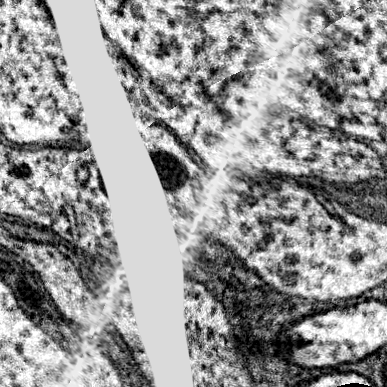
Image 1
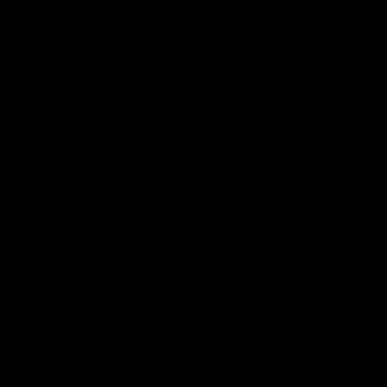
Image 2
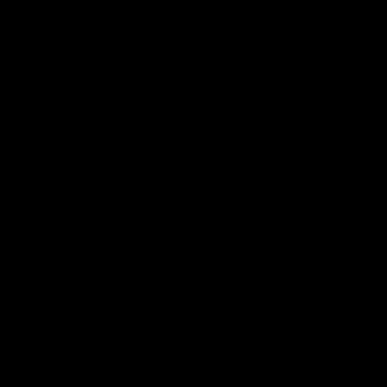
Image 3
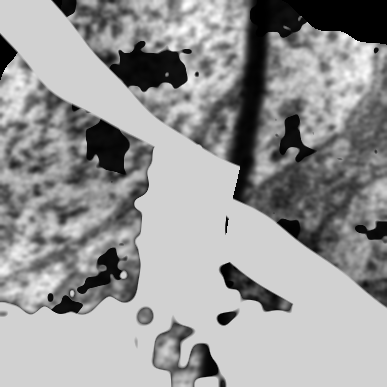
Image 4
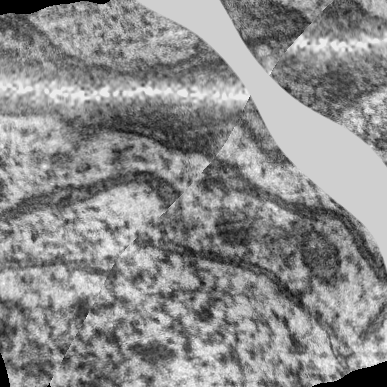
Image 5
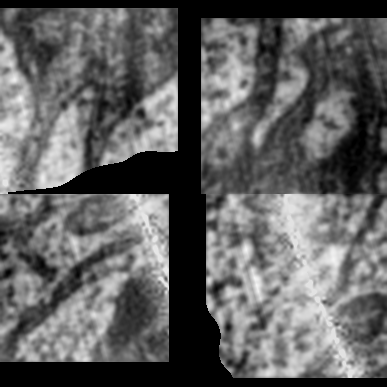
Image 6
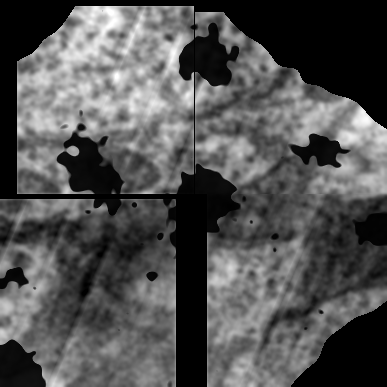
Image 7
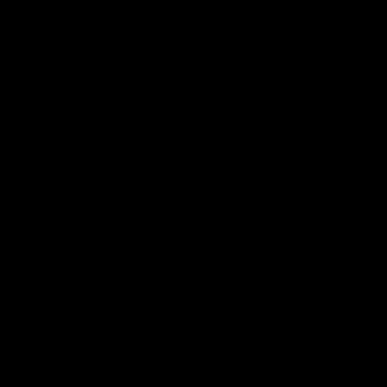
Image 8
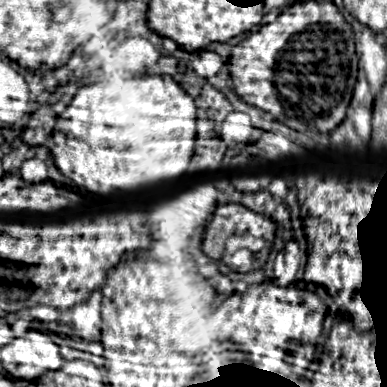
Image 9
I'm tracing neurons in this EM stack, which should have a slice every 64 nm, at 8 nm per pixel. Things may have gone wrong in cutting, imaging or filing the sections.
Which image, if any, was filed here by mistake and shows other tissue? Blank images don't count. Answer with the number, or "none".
9

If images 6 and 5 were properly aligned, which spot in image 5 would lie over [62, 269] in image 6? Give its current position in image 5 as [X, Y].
[377, 293]

